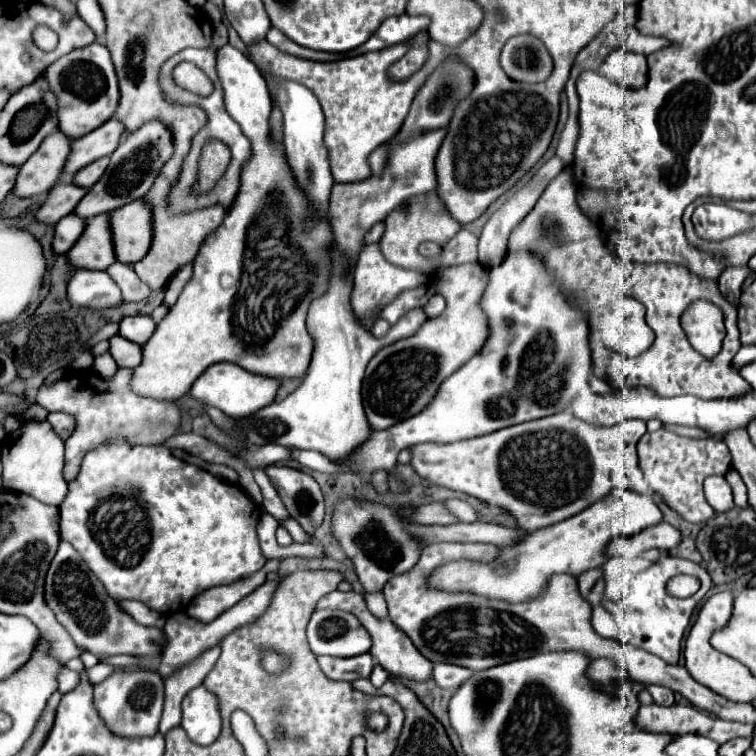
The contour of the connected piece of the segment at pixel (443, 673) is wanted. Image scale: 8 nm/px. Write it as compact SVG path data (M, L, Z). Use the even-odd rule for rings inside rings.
M437 663L433 669L433 679L441 689L449 689L455 691L459 689L461 683L465 683L469 677L473 675L471 669L459 667L459 665L451 665L451 663Z

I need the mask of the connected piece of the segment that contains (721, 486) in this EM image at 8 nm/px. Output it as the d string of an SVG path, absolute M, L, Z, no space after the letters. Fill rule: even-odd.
M725 477L705 479L705 497L715 513L725 513L733 509L733 493Z

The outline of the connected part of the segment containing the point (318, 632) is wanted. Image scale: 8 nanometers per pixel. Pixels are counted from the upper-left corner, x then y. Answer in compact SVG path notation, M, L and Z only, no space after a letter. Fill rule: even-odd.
M315 611L307 625L307 641L315 655L355 657L371 649L367 629L347 611Z

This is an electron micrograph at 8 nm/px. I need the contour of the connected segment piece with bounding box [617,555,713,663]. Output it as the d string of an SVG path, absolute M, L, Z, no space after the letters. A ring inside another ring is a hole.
M661 557L651 569L639 573L631 585L631 593L623 599L621 609L623 613L617 617L619 623L619 631L621 631L621 641L629 643L633 647L641 647L657 657L661 657L663 661L669 663L677 663L679 661L679 653L681 653L681 639L685 635L685 629L689 627L689 619L693 609L697 607L697 603L705 597L705 593L713 587L711 575L709 571L693 561L687 559L679 559L679 557ZM677 573L689 573L689 575L697 575L701 579L701 589L687 597L687 599L675 599L669 597L665 593L665 583L677 575Z

